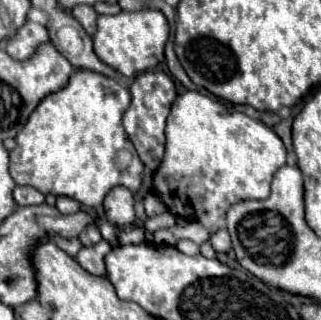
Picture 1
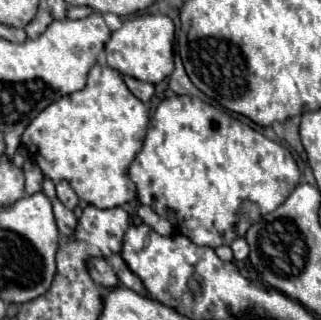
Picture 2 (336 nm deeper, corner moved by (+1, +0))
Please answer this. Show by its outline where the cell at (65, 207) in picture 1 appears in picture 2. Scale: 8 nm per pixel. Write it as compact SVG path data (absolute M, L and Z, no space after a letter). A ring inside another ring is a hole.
M65 181L57 183L57 199L59 199L67 209L75 209L77 203L79 203L75 191L73 191L73 189L69 187L69 183L65 183Z

